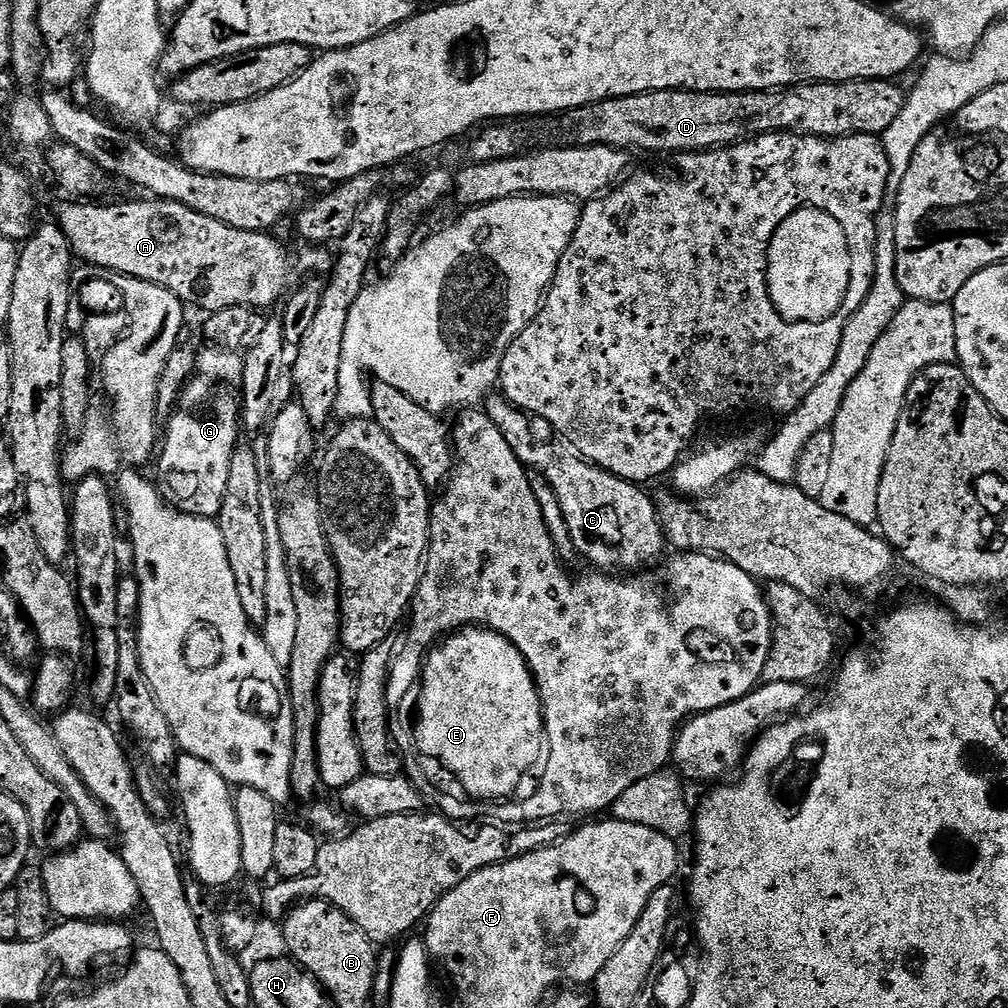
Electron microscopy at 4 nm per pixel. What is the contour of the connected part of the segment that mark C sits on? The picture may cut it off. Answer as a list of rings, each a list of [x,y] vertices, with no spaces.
[[[503,394],[489,395],[482,408],[525,468],[544,476],[554,488],[573,546],[581,557],[584,555],[597,569],[612,574],[632,574],[663,554],[666,537],[660,526],[660,514],[655,499],[647,496],[641,485],[631,484],[629,480],[591,464],[567,443],[551,444],[548,440],[536,440],[529,413],[514,407]]]

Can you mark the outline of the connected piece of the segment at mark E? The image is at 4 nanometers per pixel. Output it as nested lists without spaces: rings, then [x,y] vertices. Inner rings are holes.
[[[464,626],[459,630],[445,635],[425,655],[424,670],[420,673],[420,683],[418,685],[418,697],[420,701],[416,704],[416,716],[414,715],[414,731],[416,734],[416,748],[421,757],[428,756],[437,765],[445,764],[449,768],[451,775],[454,777],[457,785],[471,799],[481,802],[503,802],[517,795],[516,791],[520,788],[520,783],[524,780],[524,775],[532,767],[541,763],[542,757],[546,752],[546,731],[544,727],[544,704],[540,701],[540,691],[536,688],[536,679],[532,676],[531,669],[528,668],[528,662],[520,652],[514,642],[507,640],[500,632],[493,632],[487,626]]]

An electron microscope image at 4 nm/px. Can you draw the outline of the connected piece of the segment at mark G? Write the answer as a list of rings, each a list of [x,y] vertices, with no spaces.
[[[192,378],[184,386],[166,423],[168,423],[168,429],[165,432],[163,429],[162,447],[158,452],[158,460],[160,456],[158,487],[161,496],[173,508],[186,512],[189,516],[219,517],[222,498],[226,494],[226,478],[230,478],[230,458],[242,434],[242,413],[237,397],[227,387],[211,380]]]

